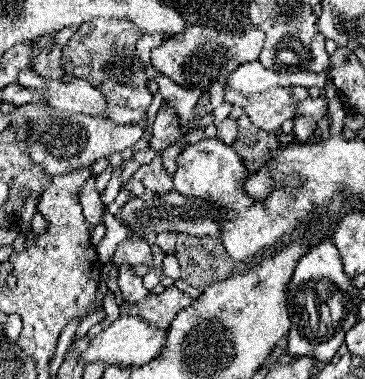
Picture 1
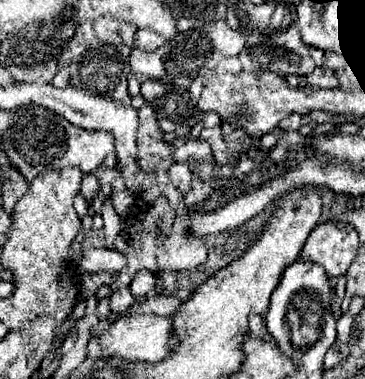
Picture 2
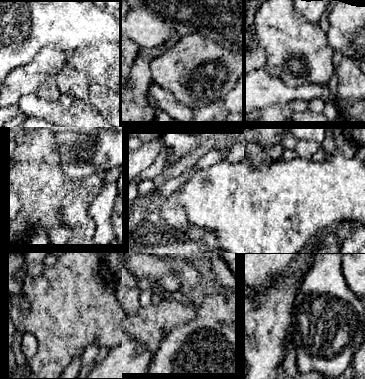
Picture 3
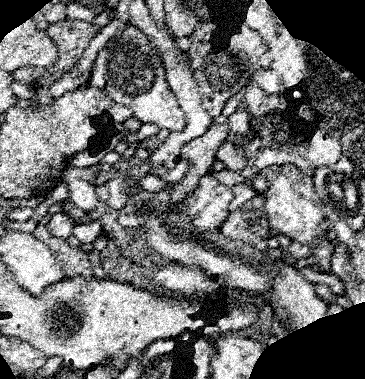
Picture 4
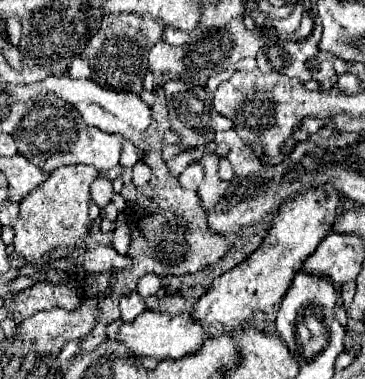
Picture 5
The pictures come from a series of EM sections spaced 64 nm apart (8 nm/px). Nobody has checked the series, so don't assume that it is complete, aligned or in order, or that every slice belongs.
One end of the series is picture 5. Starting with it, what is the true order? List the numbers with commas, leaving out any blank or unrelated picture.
5, 2, 4, 1, 3

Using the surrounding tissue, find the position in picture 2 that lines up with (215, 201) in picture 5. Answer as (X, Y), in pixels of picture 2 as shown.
(201, 201)

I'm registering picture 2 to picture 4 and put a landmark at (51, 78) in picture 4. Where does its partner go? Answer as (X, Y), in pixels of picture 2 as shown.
(1, 209)

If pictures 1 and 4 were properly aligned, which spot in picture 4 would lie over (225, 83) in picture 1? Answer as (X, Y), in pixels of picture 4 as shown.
(279, 160)

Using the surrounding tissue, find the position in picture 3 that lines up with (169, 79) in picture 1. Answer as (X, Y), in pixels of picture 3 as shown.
(171, 94)

